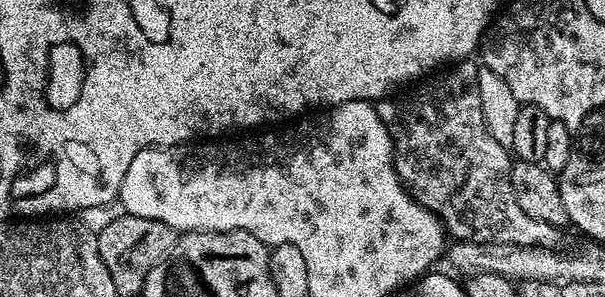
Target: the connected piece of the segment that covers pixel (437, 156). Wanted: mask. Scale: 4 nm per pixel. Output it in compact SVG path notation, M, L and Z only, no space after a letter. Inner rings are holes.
M468 59L444 68L443 77L430 78L428 89L411 87L378 102L395 148L399 181L418 205L439 217L455 241L558 250L564 230L525 215L517 204L511 186L513 157L489 135L481 111L480 66L473 62Z

